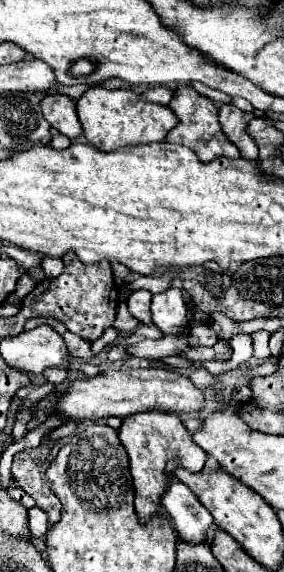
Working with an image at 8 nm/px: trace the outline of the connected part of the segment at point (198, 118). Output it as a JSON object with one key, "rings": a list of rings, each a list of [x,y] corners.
{"rings":[[[180,86],[174,94],[174,100],[170,102],[170,108],[174,110],[174,114],[178,116],[178,126],[172,128],[172,132],[168,132],[166,142],[174,142],[174,144],[182,144],[188,146],[190,150],[196,152],[196,156],[202,162],[212,162],[214,158],[226,156],[226,158],[238,158],[240,152],[238,148],[224,136],[220,122],[218,122],[218,108],[212,100],[208,100],[206,96],[200,96],[192,86]]]}

